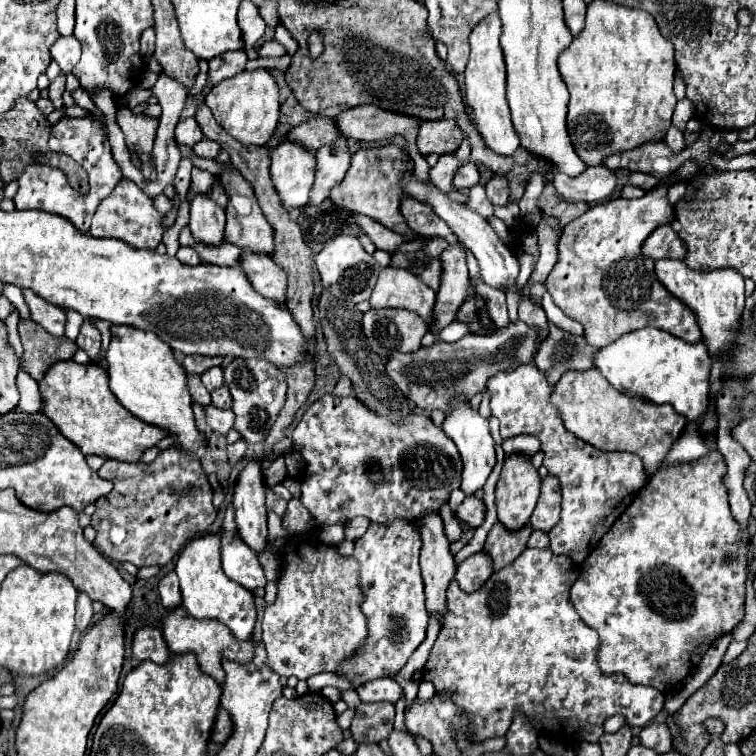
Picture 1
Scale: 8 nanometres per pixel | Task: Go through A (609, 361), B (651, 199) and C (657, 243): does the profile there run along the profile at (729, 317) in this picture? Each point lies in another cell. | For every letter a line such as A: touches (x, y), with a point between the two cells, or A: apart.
A: touches (707, 349)
B: touches (678, 299)
C: touches (670, 258)

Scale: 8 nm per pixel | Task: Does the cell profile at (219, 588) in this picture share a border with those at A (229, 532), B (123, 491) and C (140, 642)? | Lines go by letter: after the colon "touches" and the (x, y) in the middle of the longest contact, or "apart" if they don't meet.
A: touches (224, 571)
B: touches (190, 542)
C: apart

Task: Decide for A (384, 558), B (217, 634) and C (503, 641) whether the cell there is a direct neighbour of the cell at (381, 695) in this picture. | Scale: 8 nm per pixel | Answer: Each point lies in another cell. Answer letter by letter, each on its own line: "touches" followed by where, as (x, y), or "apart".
A: touches (375, 679)
B: apart
C: apart

